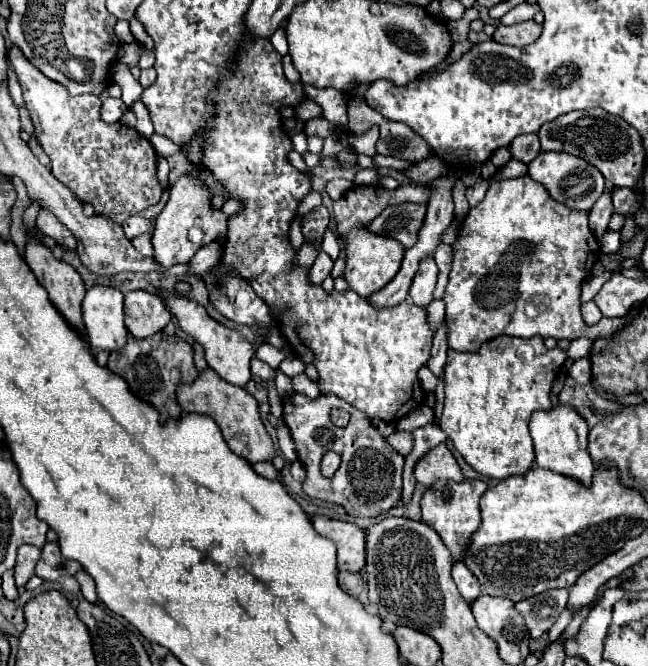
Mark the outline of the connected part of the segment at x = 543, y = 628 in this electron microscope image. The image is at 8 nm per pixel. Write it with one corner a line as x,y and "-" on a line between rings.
550,589
536,597
516,603
516,611
524,617
532,639
540,639
558,619
568,603
568,589

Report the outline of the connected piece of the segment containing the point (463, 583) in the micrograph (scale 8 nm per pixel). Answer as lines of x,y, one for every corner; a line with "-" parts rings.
454,563
452,579
456,581
460,595
468,603
472,603
472,601
476,601
480,597
480,583
478,583
478,579
472,575
472,571
464,563

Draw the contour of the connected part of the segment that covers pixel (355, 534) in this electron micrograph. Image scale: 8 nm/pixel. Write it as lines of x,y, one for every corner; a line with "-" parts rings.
312,515
314,529
338,547
338,571
360,571
364,567
364,529
354,523

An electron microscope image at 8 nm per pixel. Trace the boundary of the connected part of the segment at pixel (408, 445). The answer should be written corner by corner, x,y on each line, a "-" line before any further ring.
396,431
388,437
388,443
400,453
400,455
406,455
410,449
412,449
412,435
410,433
404,433
404,431

